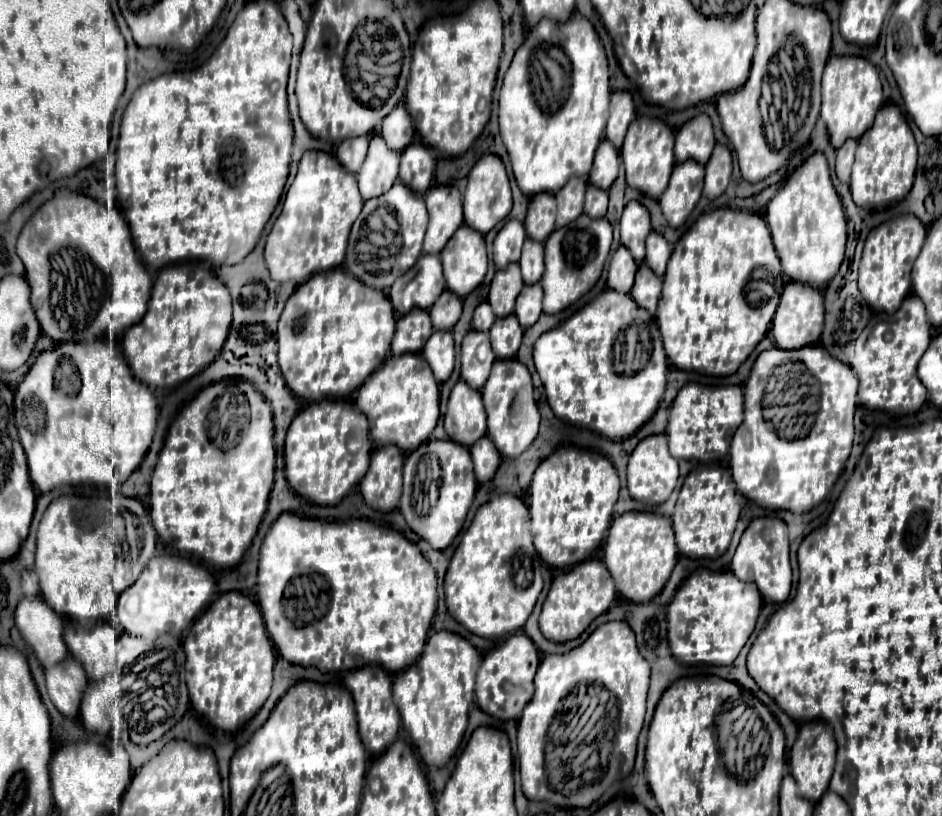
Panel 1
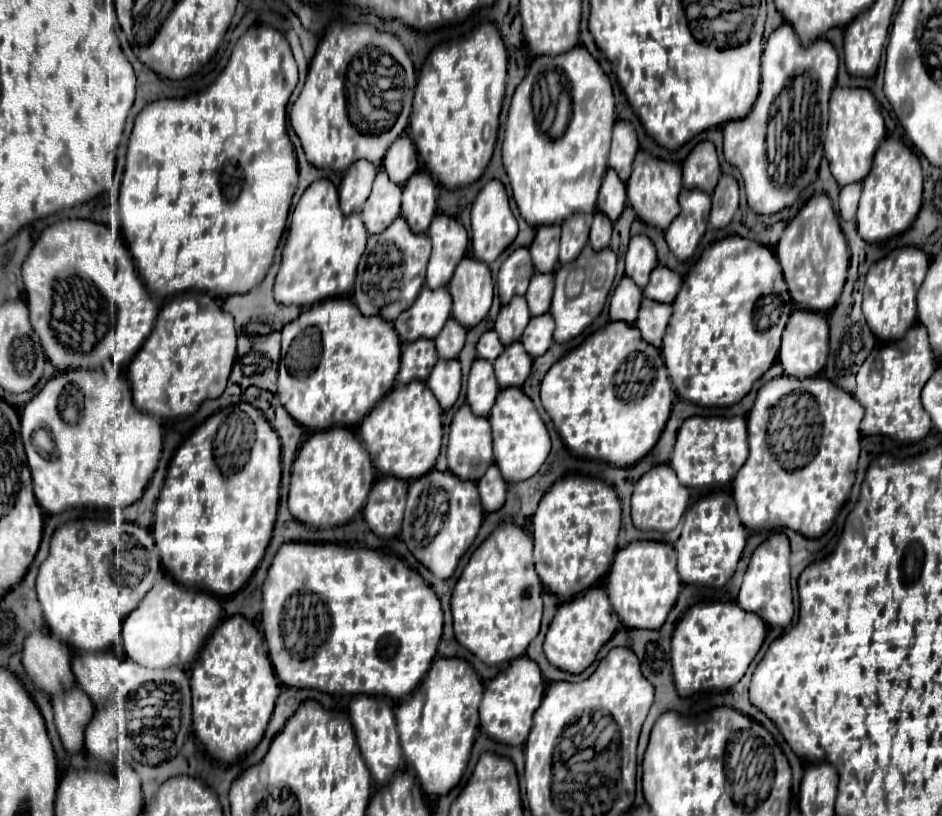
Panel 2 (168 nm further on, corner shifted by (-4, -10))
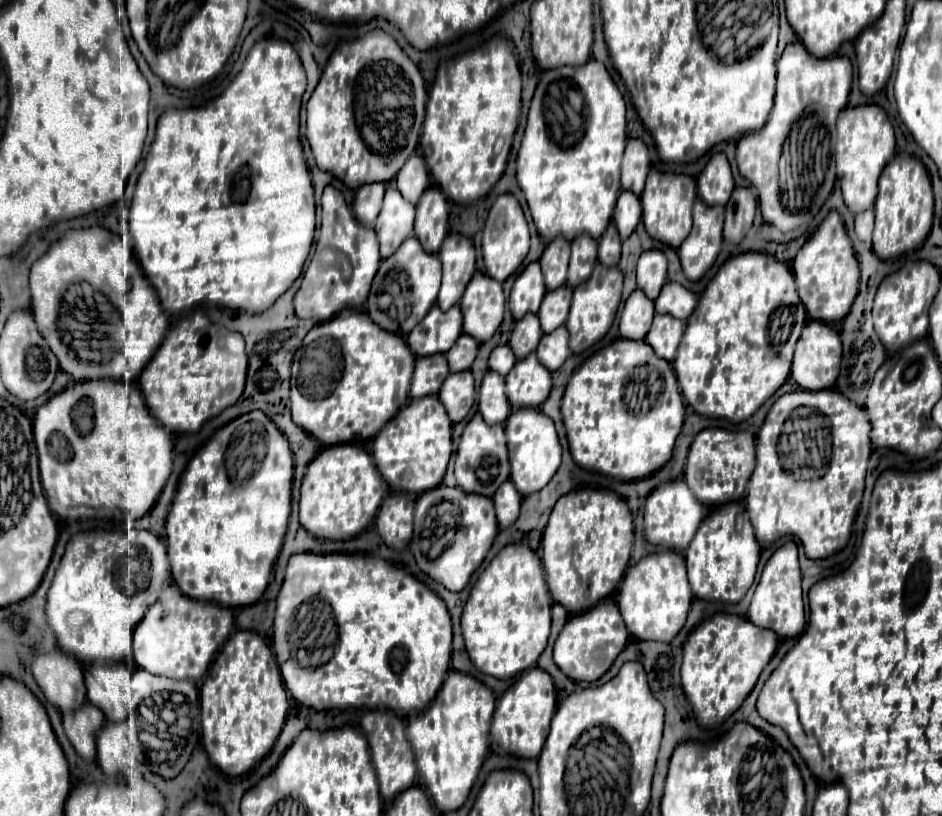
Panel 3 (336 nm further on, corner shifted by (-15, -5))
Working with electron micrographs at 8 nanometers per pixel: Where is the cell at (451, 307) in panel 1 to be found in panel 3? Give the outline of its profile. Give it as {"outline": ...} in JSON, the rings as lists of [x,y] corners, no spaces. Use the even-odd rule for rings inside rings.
{"outline":[[[461,335],[457,343],[451,347],[451,351],[445,355],[451,365],[451,373],[461,373],[463,369],[471,369],[477,357],[477,349],[479,349],[479,343],[473,337]]]}

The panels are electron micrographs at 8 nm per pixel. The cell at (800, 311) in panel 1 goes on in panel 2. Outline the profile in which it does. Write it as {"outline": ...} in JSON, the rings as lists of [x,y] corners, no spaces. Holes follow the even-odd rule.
{"outline":[[[794,310],[792,318],[788,318],[788,326],[784,328],[782,346],[778,354],[784,374],[796,378],[816,376],[824,368],[826,356],[828,356],[828,322],[824,314],[812,314],[810,310]]]}

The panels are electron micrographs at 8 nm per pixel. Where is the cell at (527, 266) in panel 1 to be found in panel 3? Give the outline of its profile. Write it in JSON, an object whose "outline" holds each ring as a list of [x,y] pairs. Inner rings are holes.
{"outline":[[[559,287],[555,291],[547,291],[539,309],[539,321],[543,333],[553,333],[559,325],[567,321],[569,305],[573,291],[569,287]]]}

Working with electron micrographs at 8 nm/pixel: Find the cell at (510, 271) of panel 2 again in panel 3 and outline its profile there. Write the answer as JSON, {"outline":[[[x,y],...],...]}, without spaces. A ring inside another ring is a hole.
{"outline":[[[531,263],[517,279],[509,297],[509,311],[515,321],[523,319],[527,313],[537,313],[539,305],[547,293],[541,267]]]}

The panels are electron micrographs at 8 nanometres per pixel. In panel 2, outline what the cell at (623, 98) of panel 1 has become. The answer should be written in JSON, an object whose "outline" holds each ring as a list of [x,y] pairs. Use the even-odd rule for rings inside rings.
{"outline":[[[618,120],[612,132],[612,148],[610,148],[608,164],[618,172],[618,176],[624,182],[632,172],[632,162],[636,152],[638,152],[638,140],[632,124],[626,120]]]}

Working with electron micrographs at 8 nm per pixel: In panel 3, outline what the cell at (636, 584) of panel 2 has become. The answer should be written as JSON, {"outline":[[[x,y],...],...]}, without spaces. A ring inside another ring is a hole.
{"outline":[[[661,551],[655,555],[647,555],[635,567],[627,569],[617,595],[617,605],[627,625],[627,631],[637,641],[671,643],[687,621],[691,601],[693,593],[687,581],[683,555],[675,551]]]}

